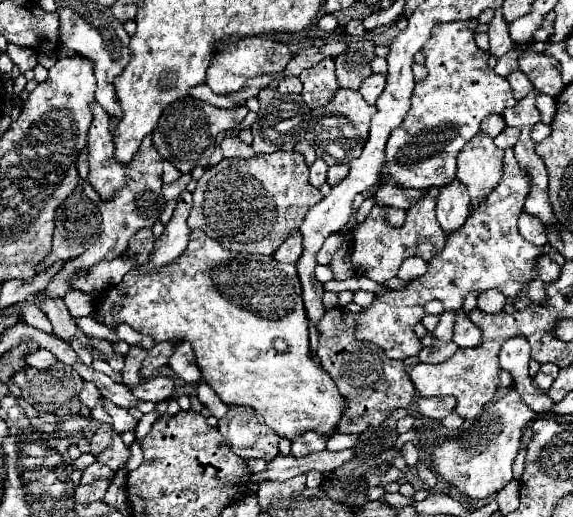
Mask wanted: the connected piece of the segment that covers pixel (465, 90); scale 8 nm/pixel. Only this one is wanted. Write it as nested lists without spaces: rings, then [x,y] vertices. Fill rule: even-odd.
[[[451,21],[437,23],[431,31],[429,41],[423,47],[427,77],[419,81],[411,95],[411,109],[407,111],[403,123],[391,133],[387,141],[387,163],[383,175],[391,175],[403,187],[427,189],[431,185],[447,185],[455,179],[457,173],[457,155],[459,151],[479,133],[479,123],[491,113],[503,113],[503,109],[513,107],[517,99],[511,95],[511,87],[505,77],[499,77],[487,67],[489,53],[479,49],[475,43],[475,29],[479,21]]]

